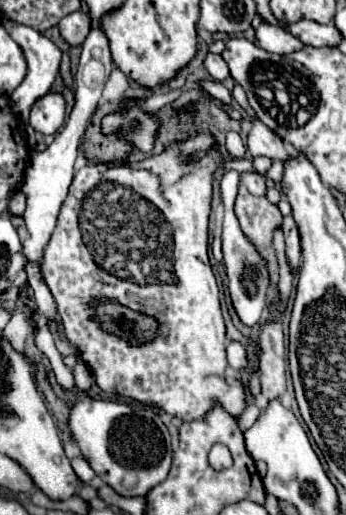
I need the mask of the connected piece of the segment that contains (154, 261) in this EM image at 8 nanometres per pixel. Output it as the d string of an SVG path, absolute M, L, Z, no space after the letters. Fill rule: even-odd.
M195 131L185 141L175 141L159 155L133 163L133 167L135 171L129 167L117 167L113 163L85 165L77 171L69 187L69 197L61 207L55 233L51 235L43 259L45 283L55 297L63 321L63 335L67 343L77 351L77 355L87 363L87 367L95 377L95 383L101 389L137 399L141 403L153 403L181 421L195 421L203 417L203 413L211 409L211 401L219 401L233 417L237 417L245 409L247 395L241 381L225 375L227 367L225 323L219 305L219 287L207 257L207 227L211 213L213 173L219 167L226 170L234 169L240 173L247 169L253 171L253 163L244 158L225 159L217 149L215 135L211 135L209 131ZM127 187L129 187L129 205L121 205L121 197ZM121 209L129 209L129 215L117 215L117 211L121 213ZM141 213L145 215L149 213L149 223L157 223L159 247L157 245L141 247L143 245L139 235L141 225L139 227L135 225L135 219ZM83 225L87 225L87 231L93 231L93 257L91 247L83 239ZM99 297L117 299L119 303L135 311L155 315L161 323L159 337L153 339L151 343L143 343L137 347L115 335L101 331L97 323L89 319L91 311L87 307L89 301Z

